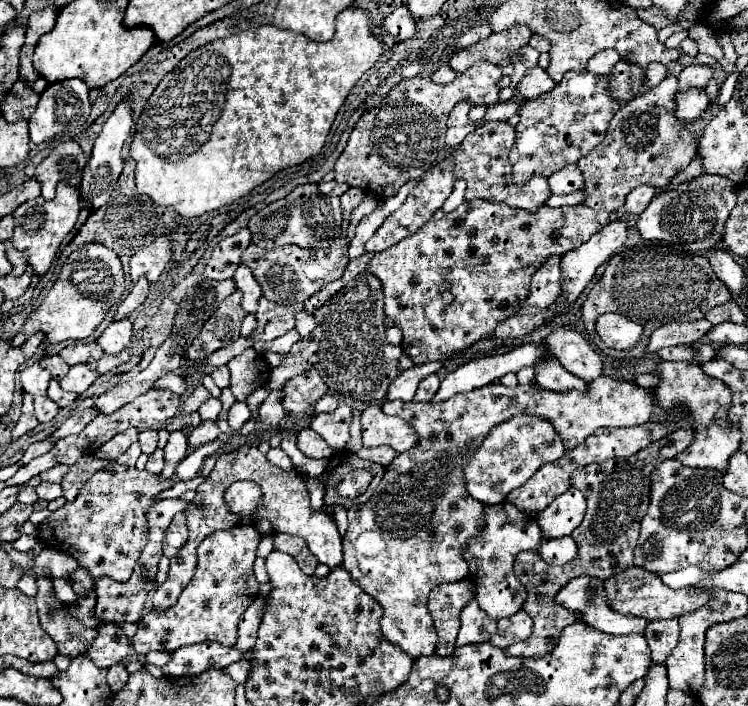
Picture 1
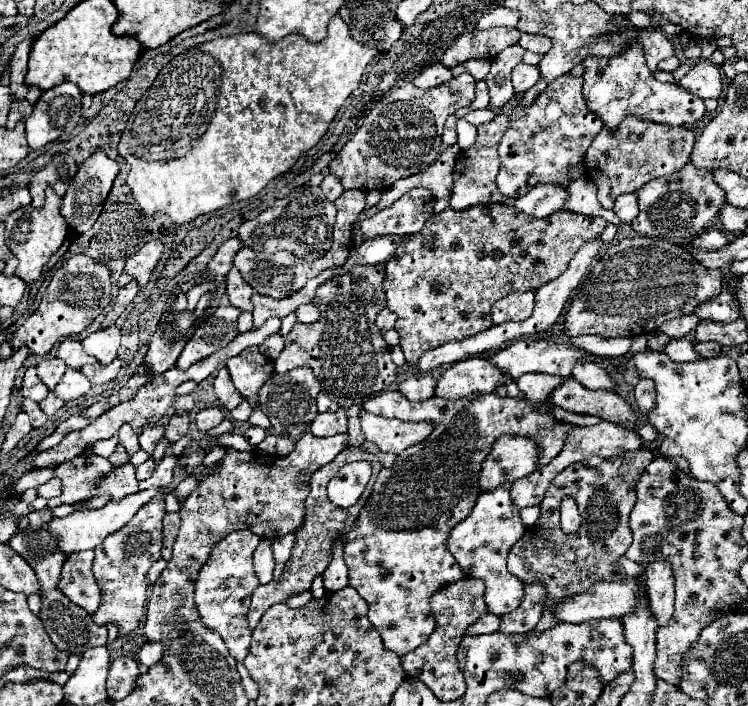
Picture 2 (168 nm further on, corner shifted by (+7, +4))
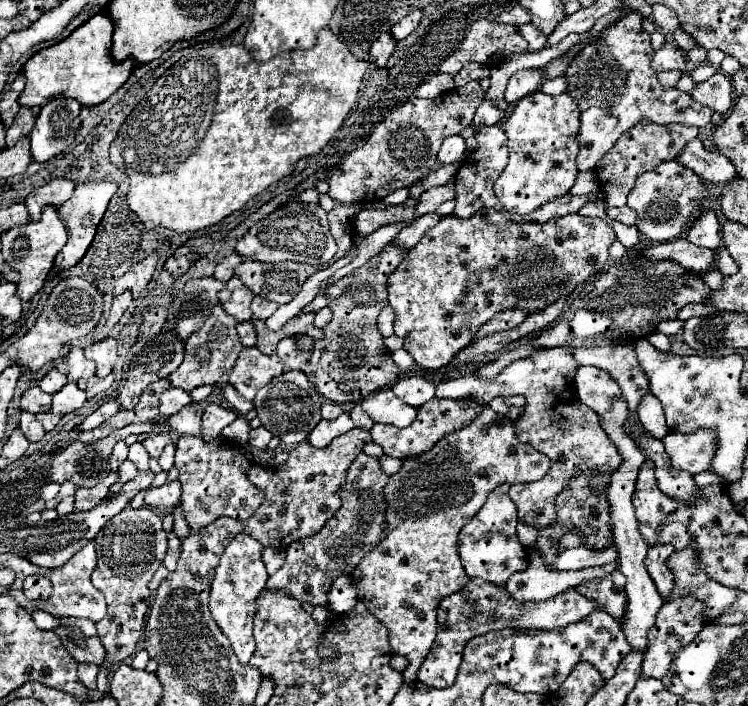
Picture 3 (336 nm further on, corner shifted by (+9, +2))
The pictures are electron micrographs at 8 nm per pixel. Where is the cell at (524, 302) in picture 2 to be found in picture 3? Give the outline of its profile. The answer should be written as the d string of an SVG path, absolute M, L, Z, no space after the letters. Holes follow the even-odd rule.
M504 309L502 313L496 313L486 325L482 325L482 329L478 329L476 337L486 337L490 333L502 331L502 329L512 329L516 325L522 323L522 319L526 319L528 313L522 313L522 309Z

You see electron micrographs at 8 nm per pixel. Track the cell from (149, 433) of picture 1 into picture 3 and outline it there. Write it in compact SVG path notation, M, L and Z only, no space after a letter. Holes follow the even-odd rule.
M168 433L148 435L148 437L142 441L142 445L144 445L144 447L146 447L146 451L148 451L148 455L150 455L150 457L154 457L154 459L158 459L158 457L160 457L162 449L164 449L168 443L170 443L170 435L168 435Z

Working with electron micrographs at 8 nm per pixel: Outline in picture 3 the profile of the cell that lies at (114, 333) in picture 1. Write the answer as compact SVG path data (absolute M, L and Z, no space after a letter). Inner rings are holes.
M108 337L104 341L96 341L96 343L88 345L84 349L84 353L86 353L88 359L96 361L96 365L98 365L96 375L106 377L112 371L114 363L116 363L116 339Z

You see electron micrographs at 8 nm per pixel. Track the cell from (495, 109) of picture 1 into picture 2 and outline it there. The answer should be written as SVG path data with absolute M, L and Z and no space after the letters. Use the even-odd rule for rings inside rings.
M486 107L486 109L478 109L478 111L468 111L464 119L466 119L468 123L472 123L472 125L482 125L482 123L492 121L492 119L496 117L496 113L498 113L498 111Z

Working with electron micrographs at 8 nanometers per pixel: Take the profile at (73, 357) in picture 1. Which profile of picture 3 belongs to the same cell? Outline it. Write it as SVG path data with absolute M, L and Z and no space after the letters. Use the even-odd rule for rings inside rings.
M76 345L70 347L68 355L64 355L64 357L60 359L58 367L60 367L60 371L66 373L66 377L68 377L70 381L78 381L78 379L84 379L84 377L92 377L92 375L96 373L94 361L86 359L84 353L82 353L82 349L76 347Z

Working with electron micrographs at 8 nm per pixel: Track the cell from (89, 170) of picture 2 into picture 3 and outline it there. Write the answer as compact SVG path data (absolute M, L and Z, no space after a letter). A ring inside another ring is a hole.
M108 179L106 181L84 181L84 183L78 183L74 195L64 205L58 207L58 217L60 217L60 221L64 223L66 231L68 231L68 243L62 247L62 251L56 255L56 261L54 261L58 271L76 265L84 257L88 245L94 239L96 227L98 227L98 223L100 223L100 219L102 219L102 215L104 215L104 211L108 207L108 201L116 193L116 187L118 185L114 181L108 181Z

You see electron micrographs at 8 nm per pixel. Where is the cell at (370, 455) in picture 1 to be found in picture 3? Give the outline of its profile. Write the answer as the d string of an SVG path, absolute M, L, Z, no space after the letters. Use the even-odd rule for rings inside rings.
M382 455L378 461L380 461L380 465L382 465L382 471L384 471L386 475L392 475L392 473L396 473L396 471L400 469L400 465L402 465L402 461L400 461L400 459L392 459L392 457L388 457L388 455Z

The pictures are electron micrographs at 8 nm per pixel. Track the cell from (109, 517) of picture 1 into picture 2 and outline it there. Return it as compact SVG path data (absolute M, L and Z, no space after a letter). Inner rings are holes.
M132 463L114 467L110 475L106 475L100 481L100 487L94 491L96 493L110 493L112 501L120 501L126 495L132 495L138 491L138 479L136 479L136 469Z

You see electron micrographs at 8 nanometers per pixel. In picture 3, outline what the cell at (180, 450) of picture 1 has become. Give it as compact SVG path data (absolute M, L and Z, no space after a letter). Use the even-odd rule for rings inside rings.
M168 481L162 487L152 487L146 491L144 501L148 507L154 509L172 509L180 503L180 483L178 481Z

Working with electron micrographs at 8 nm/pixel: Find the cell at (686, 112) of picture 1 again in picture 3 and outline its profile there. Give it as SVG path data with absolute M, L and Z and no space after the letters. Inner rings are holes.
M634 11L622 17L622 21L608 27L596 43L586 45L576 55L566 71L568 93L578 101L582 127L578 131L580 153L576 157L578 171L592 171L596 163L612 149L612 145L638 121L650 121L658 125L682 123L702 127L710 123L712 111L696 103L688 93L678 89L664 89L656 73L652 73L650 59L654 49L650 35L642 29L642 17Z

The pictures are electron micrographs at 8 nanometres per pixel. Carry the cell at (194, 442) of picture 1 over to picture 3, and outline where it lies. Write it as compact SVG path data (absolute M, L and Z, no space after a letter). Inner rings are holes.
M210 403L206 409L204 409L204 415L202 415L202 439L204 441L214 441L220 431L230 425L238 415L232 411L232 409L224 409L216 403Z

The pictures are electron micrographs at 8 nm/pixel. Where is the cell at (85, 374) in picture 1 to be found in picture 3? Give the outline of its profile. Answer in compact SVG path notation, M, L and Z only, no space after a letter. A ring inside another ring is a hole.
M68 381L58 393L52 395L52 411L64 415L74 409L80 409L84 401L86 401L86 393L74 381Z

